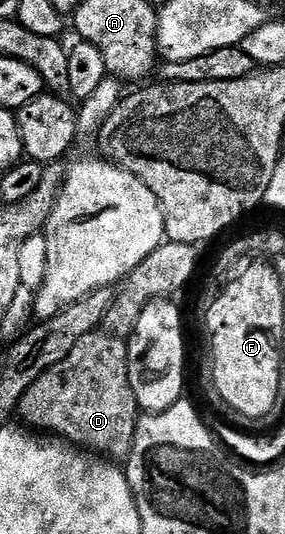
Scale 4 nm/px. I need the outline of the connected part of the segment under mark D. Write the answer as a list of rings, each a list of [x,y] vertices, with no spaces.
[[[96,333],[81,336],[81,340],[73,344],[73,352],[69,352],[65,360],[53,364],[53,368],[37,376],[25,396],[21,396],[17,412],[24,419],[21,420],[32,429],[47,431],[82,449],[106,454],[110,459],[123,460],[131,453],[140,411],[129,384],[127,342],[112,337],[105,338],[105,341],[97,339]]]

